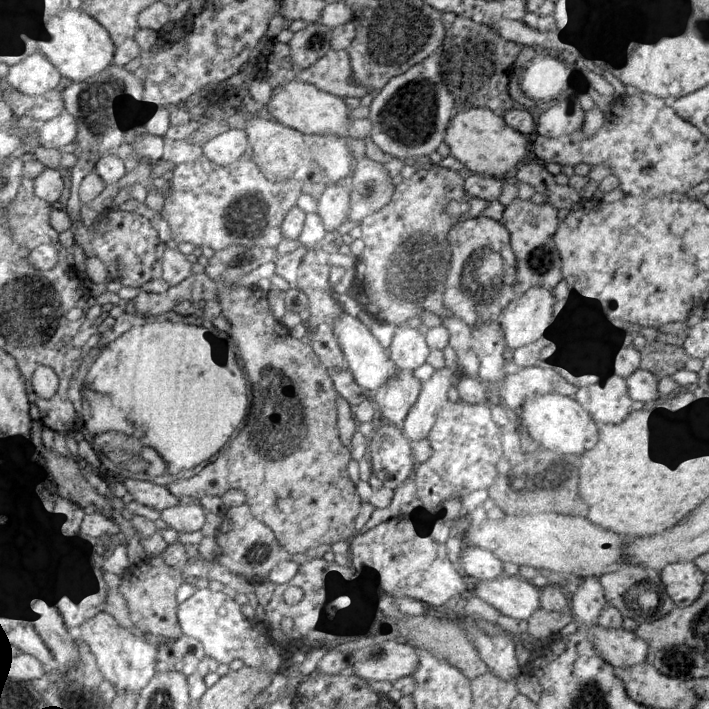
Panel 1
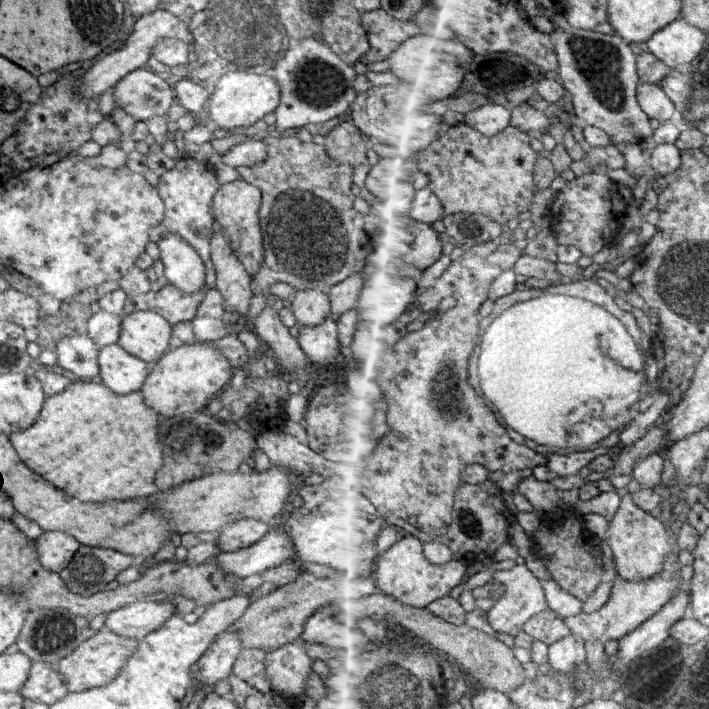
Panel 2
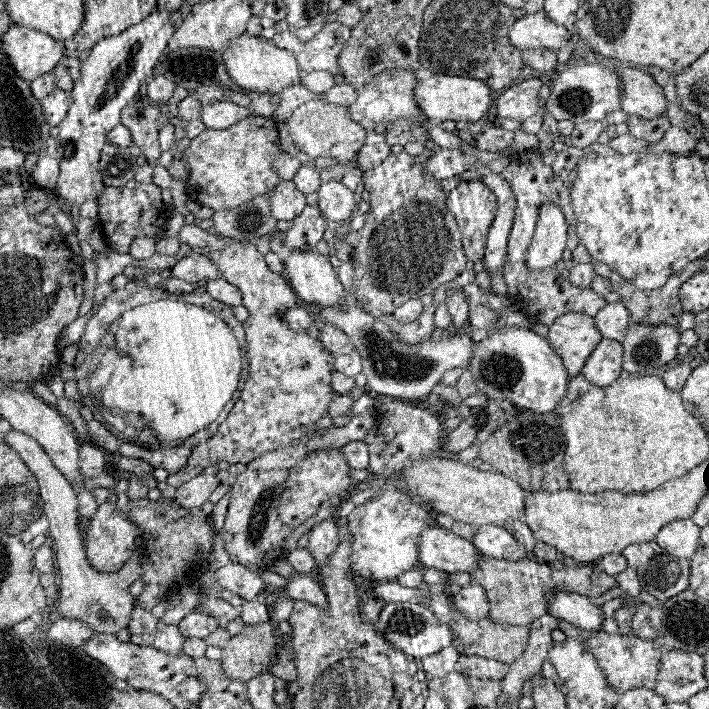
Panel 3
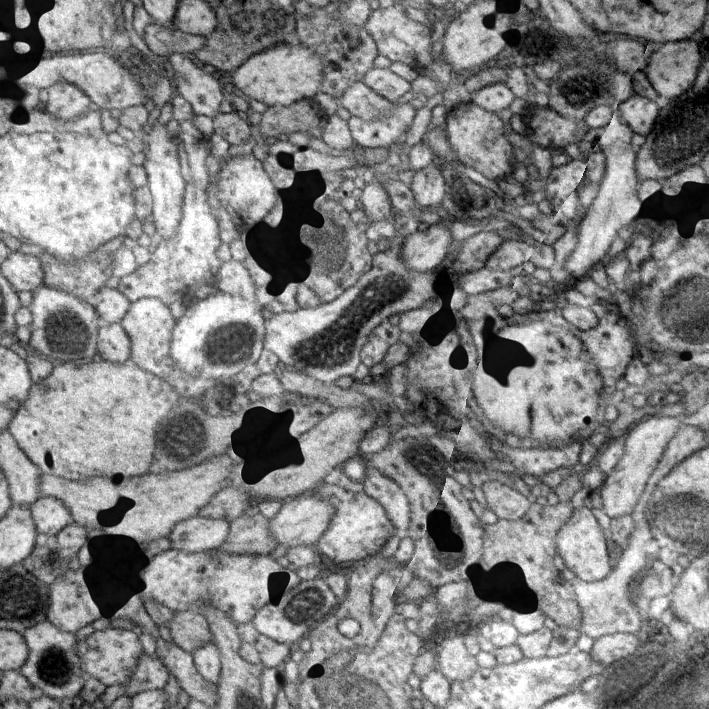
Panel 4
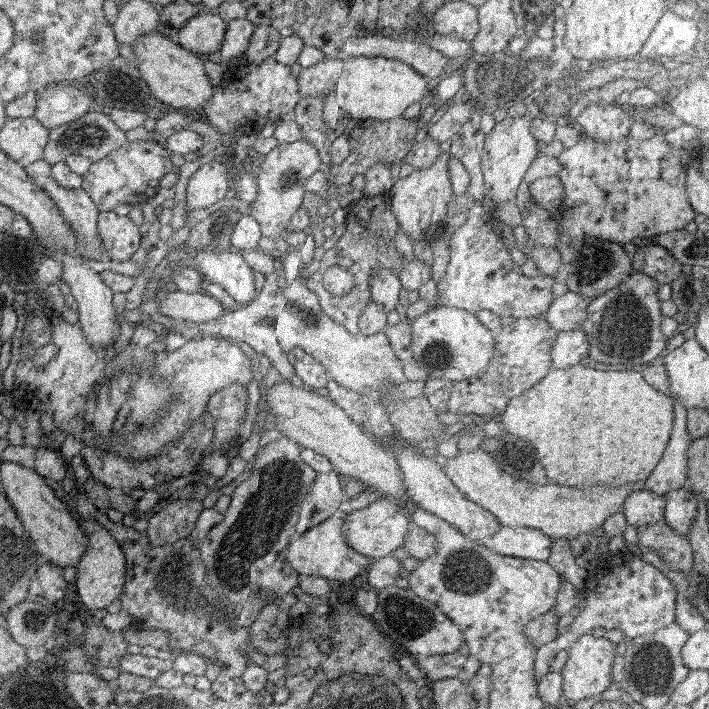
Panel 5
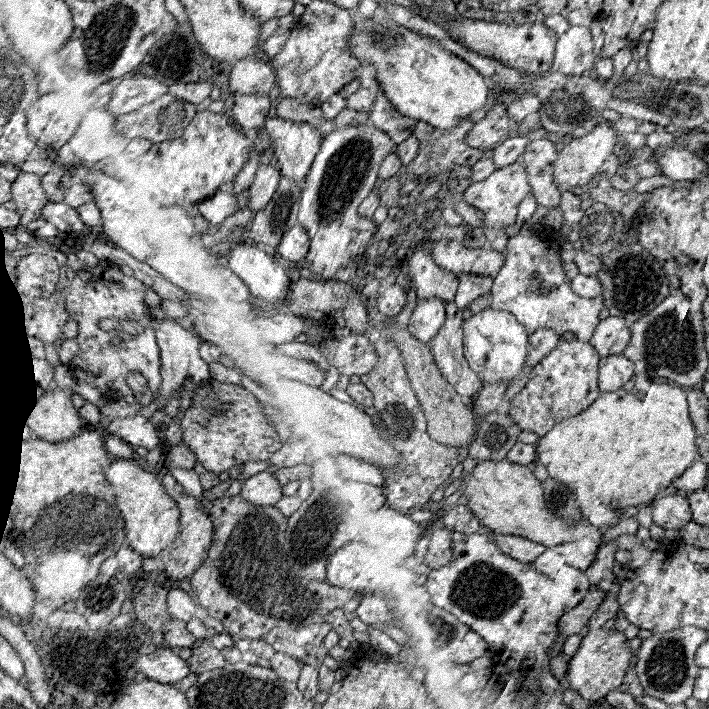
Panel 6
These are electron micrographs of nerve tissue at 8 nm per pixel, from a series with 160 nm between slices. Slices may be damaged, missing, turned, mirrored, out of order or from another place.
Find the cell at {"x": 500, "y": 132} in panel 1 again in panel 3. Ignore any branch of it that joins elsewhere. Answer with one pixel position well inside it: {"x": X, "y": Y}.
{"x": 445, "y": 98}

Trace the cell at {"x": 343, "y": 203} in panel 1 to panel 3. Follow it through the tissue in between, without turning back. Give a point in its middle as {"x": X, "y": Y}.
{"x": 336, "y": 201}

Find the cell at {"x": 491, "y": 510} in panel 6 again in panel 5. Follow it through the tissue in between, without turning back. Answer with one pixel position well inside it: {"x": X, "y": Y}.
{"x": 560, "y": 511}

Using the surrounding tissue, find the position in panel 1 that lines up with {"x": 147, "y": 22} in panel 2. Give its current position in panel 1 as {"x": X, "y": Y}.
{"x": 565, "y": 51}

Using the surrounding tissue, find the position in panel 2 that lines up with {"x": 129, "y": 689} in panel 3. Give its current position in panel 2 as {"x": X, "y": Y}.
{"x": 612, "y": 682}

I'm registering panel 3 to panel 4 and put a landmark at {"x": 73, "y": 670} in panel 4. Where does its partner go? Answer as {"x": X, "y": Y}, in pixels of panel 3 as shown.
{"x": 642, "y": 684}

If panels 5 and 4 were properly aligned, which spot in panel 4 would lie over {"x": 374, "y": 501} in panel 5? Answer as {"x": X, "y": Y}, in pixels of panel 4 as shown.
{"x": 326, "y": 482}

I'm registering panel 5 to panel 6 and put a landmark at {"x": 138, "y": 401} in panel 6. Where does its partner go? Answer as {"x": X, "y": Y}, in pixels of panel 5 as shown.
{"x": 52, "y": 419}

